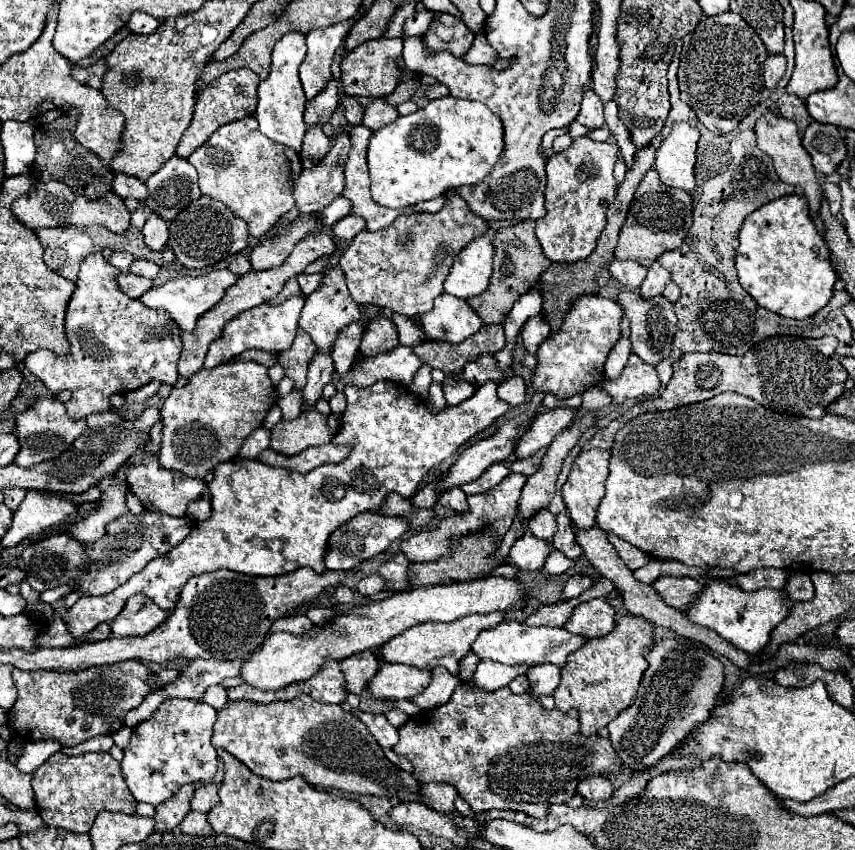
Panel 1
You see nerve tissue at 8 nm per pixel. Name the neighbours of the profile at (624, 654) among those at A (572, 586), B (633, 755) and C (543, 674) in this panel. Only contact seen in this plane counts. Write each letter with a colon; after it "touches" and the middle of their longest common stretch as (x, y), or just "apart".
A: apart
B: touches (638, 685)
C: touches (559, 681)

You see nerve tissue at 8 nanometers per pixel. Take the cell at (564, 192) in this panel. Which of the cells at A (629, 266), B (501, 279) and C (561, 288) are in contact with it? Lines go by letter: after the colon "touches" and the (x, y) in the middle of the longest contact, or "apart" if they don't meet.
A: apart
B: touches (539, 244)
C: touches (598, 236)

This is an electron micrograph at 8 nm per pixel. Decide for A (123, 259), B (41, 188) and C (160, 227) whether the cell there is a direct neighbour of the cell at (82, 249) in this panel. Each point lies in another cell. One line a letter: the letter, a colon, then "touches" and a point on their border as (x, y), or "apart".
A: touches (125, 251)
B: touches (85, 225)
C: touches (146, 244)

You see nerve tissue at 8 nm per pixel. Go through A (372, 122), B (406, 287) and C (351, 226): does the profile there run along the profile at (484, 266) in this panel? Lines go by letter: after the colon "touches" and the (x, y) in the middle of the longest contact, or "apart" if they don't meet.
A: apart
B: touches (458, 254)
C: apart

